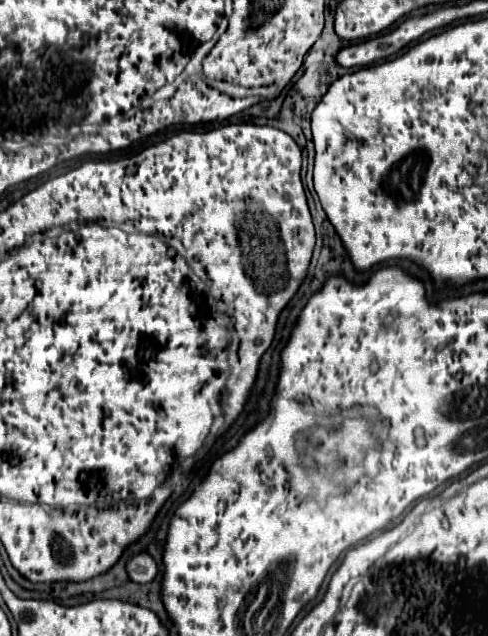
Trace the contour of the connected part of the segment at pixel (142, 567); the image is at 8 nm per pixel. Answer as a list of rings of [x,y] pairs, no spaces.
[[[137,553],[131,559],[127,559],[127,573],[129,579],[135,583],[149,583],[157,575],[157,565],[147,553]]]

